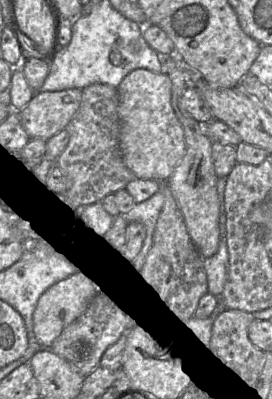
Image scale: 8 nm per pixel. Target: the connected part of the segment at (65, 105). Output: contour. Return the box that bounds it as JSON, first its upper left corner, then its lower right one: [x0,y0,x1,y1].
[19,89,82,141]

